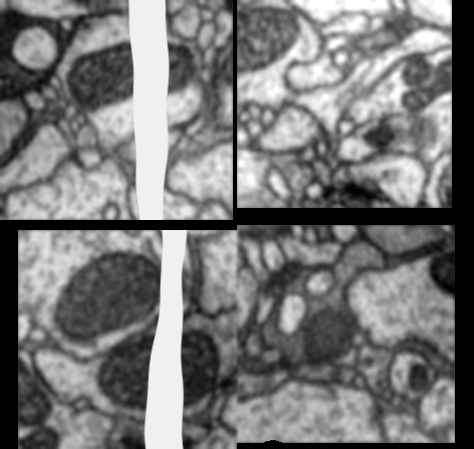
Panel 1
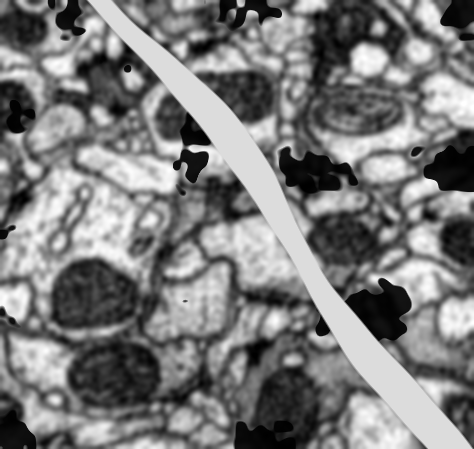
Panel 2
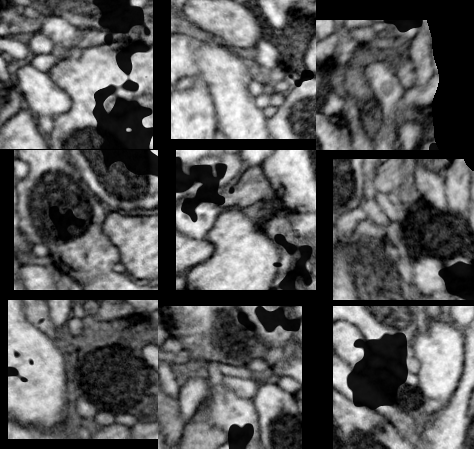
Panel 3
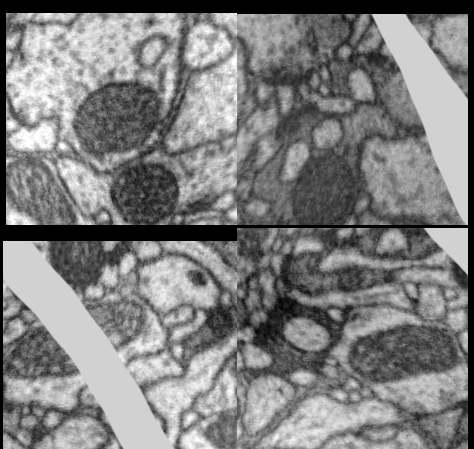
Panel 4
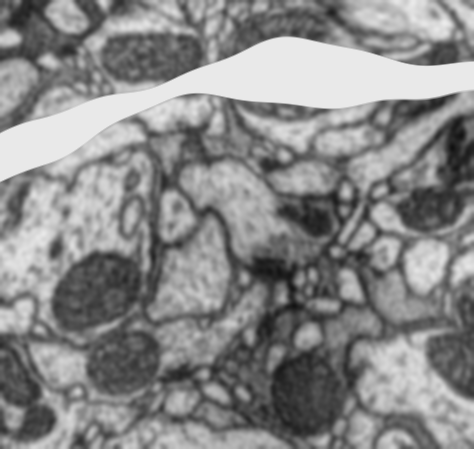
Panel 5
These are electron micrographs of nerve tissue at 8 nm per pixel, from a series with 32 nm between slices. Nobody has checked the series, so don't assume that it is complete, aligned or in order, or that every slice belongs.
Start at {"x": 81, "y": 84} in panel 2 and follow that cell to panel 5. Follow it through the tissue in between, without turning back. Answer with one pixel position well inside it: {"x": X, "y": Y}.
{"x": 10, "y": 39}

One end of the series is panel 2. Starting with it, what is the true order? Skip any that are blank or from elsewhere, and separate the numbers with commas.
2, 3, 5, 4, 1

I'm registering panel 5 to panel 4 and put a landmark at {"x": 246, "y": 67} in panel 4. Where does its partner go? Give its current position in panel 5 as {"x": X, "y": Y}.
{"x": 228, "y": 248}

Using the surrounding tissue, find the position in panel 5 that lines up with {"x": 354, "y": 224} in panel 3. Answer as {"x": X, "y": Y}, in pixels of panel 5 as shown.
{"x": 217, "y": 50}

